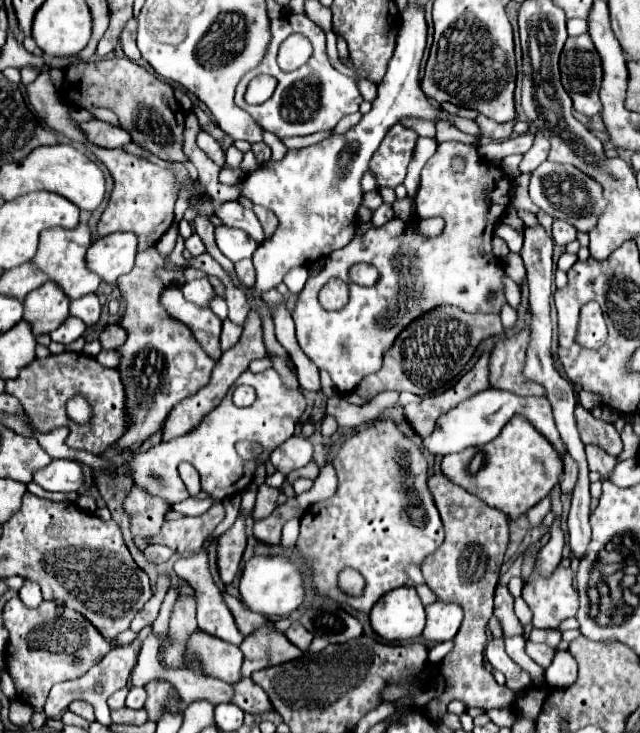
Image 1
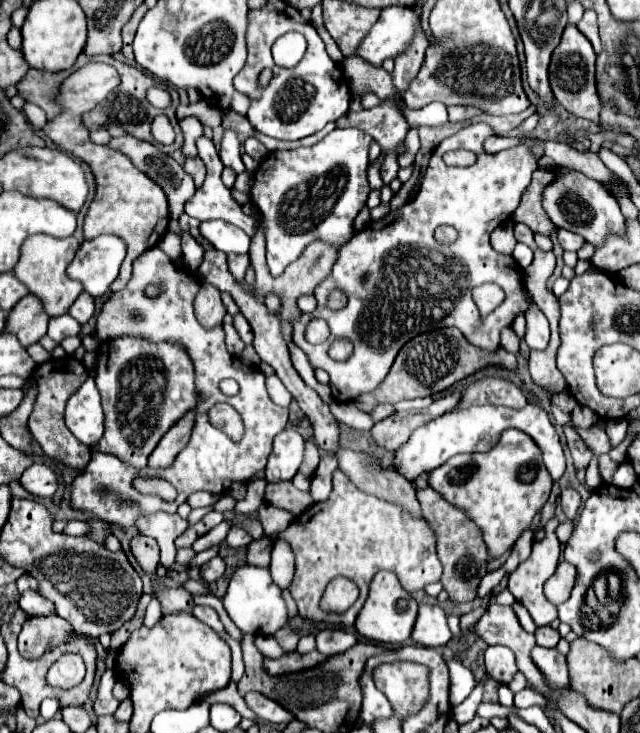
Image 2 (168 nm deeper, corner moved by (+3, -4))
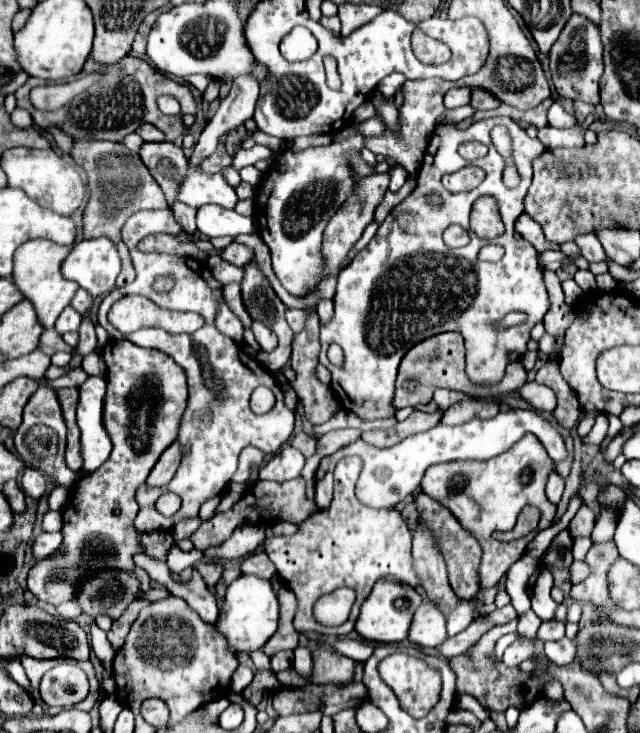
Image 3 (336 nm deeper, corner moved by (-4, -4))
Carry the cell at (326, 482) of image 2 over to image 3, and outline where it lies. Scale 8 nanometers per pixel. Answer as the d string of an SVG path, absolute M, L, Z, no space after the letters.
M511 410L511 412L499 412L495 418L489 420L479 420L473 418L467 424L461 426L443 426L437 424L435 428L427 432L419 432L415 436L405 438L403 442L391 446L391 448L375 448L365 444L363 440L351 442L349 446L337 450L331 456L325 456L317 468L315 474L315 504L323 510L329 508L333 499L333 472L335 464L343 456L361 456L363 458L363 470L357 480L357 496L363 504L371 508L393 508L401 500L409 498L417 486L421 484L421 478L425 470L431 464L441 464L441 462L451 462L451 460L489 460L495 458L503 452L507 452L519 438L523 438L525 432L531 432L539 438L547 454L553 458L553 462L565 460L565 444L561 434L547 422L543 420L537 412L533 410Z

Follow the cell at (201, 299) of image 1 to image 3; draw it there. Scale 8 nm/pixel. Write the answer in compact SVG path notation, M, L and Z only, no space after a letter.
M225 302L219 304L219 310L217 310L217 328L219 332L231 336L235 342L239 342L243 338L243 324L239 322L239 318L227 308Z

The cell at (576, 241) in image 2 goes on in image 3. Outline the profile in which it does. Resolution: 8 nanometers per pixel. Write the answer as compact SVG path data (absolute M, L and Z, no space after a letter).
M585 234L585 236L577 236L575 242L579 244L581 248L581 254L587 262L603 262L607 256L603 252L603 246L601 242L597 240L595 234Z

